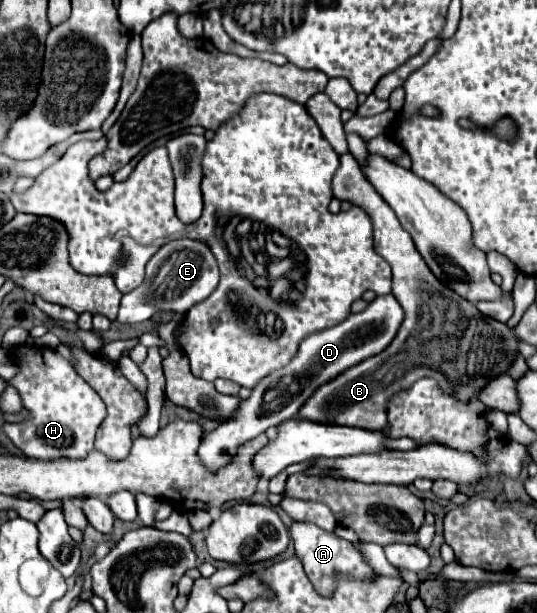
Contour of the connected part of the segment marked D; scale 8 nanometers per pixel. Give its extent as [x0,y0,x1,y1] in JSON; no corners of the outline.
[199,295,403,469]

